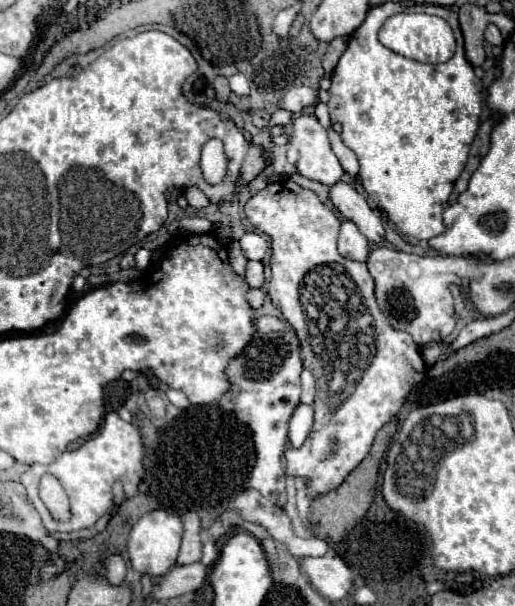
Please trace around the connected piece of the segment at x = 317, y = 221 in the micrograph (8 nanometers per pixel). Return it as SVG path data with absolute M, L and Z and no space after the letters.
M286 178L286 180L278 180L278 182L272 182L270 186L266 186L264 190L260 190L256 196L252 196L248 202L246 202L246 216L250 220L250 224L256 228L256 232L260 234L268 234L270 240L272 240L272 258L270 258L270 268L272 268L272 278L270 278L270 288L268 288L268 294L272 298L272 304L280 308L282 316L294 326L298 338L300 338L300 346L302 346L302 358L304 358L304 366L314 374L316 378L316 386L318 386L318 394L316 394L316 402L314 402L314 410L316 410L316 418L314 418L314 426L312 426L312 432L310 432L310 438L304 442L302 448L288 448L286 450L286 476L290 478L300 478L300 480L308 480L304 492L306 496L312 500L312 498L318 498L318 496L324 496L328 494L330 490L338 488L346 476L368 456L370 452L370 446L374 442L374 436L376 432L388 424L396 414L398 410L402 408L406 396L410 394L412 386L418 384L424 376L426 376L426 364L420 356L420 350L418 346L414 344L414 340L410 338L410 334L402 334L402 332L396 332L396 330L390 330L390 324L386 322L386 316L378 310L378 304L376 304L376 298L374 298L374 280L366 268L366 262L354 262L354 260L348 260L344 256L338 254L336 250L336 238L338 238L338 230L340 230L340 218L338 214L334 212L332 206L320 202L318 194L312 192L312 190L304 190L300 184L296 184L294 180Z

